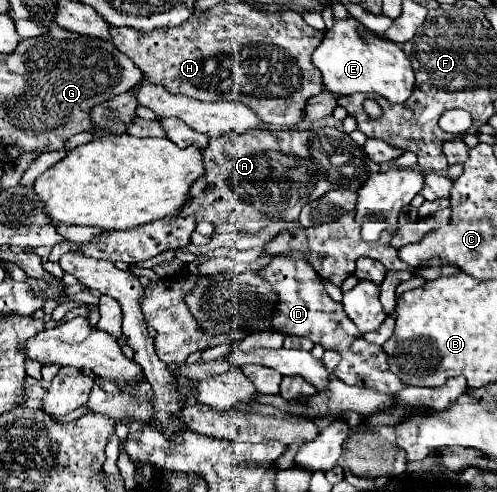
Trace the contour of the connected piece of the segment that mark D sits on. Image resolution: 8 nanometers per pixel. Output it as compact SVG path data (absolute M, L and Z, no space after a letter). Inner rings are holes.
M290 251L284 255L274 255L272 261L264 269L260 269L260 275L264 275L280 295L276 317L270 319L272 329L284 331L286 335L308 337L310 341L320 343L326 349L336 349L342 355L342 361L334 369L334 375L348 385L372 387L380 393L398 393L404 389L398 377L388 369L386 351L378 345L364 341L362 333L348 319L342 305L328 297L324 283L320 281L318 273L314 271L310 259L304 253Z

